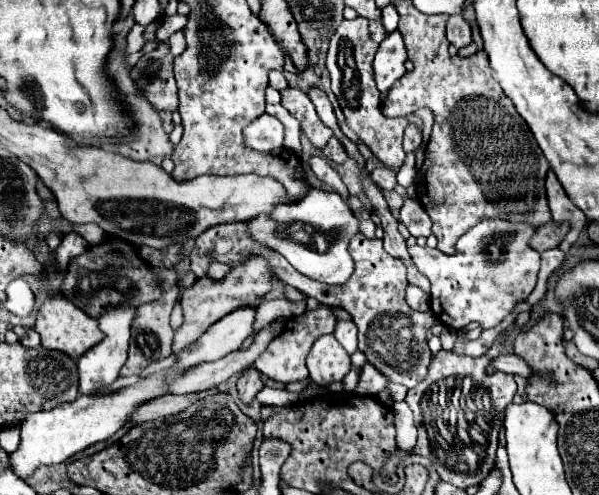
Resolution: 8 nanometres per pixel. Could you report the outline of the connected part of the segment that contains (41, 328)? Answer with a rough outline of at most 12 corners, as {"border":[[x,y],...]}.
{"border":[[63,297],[35,321],[43,349],[79,359],[105,337]]}

